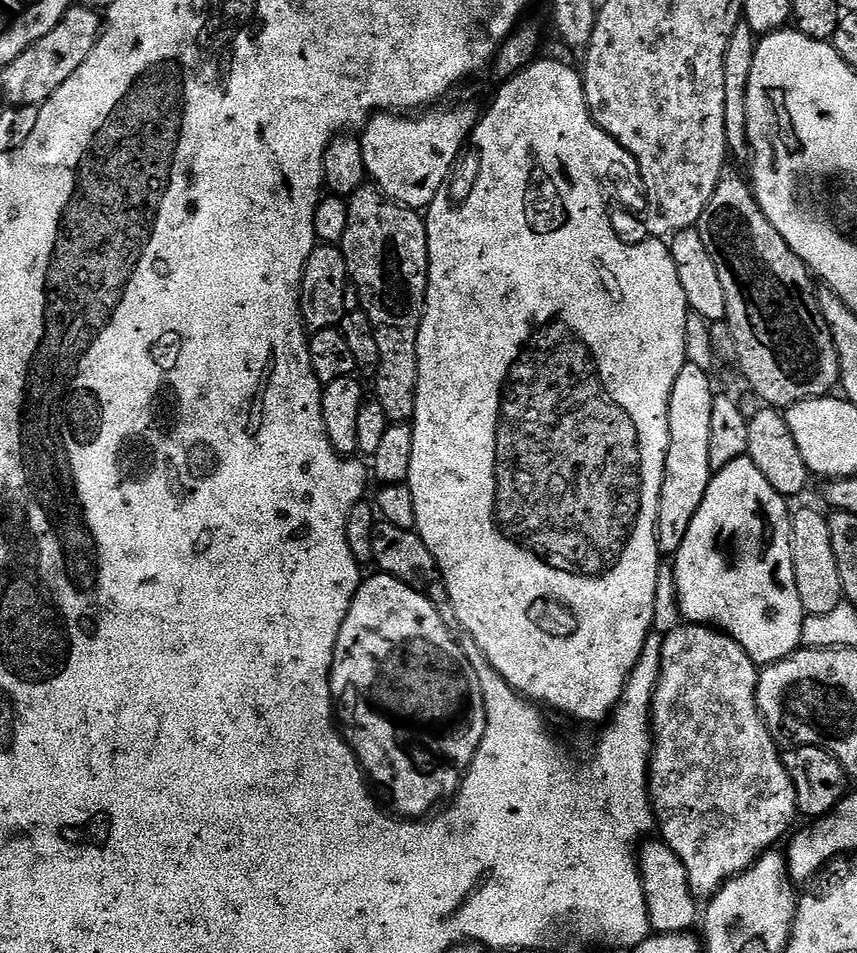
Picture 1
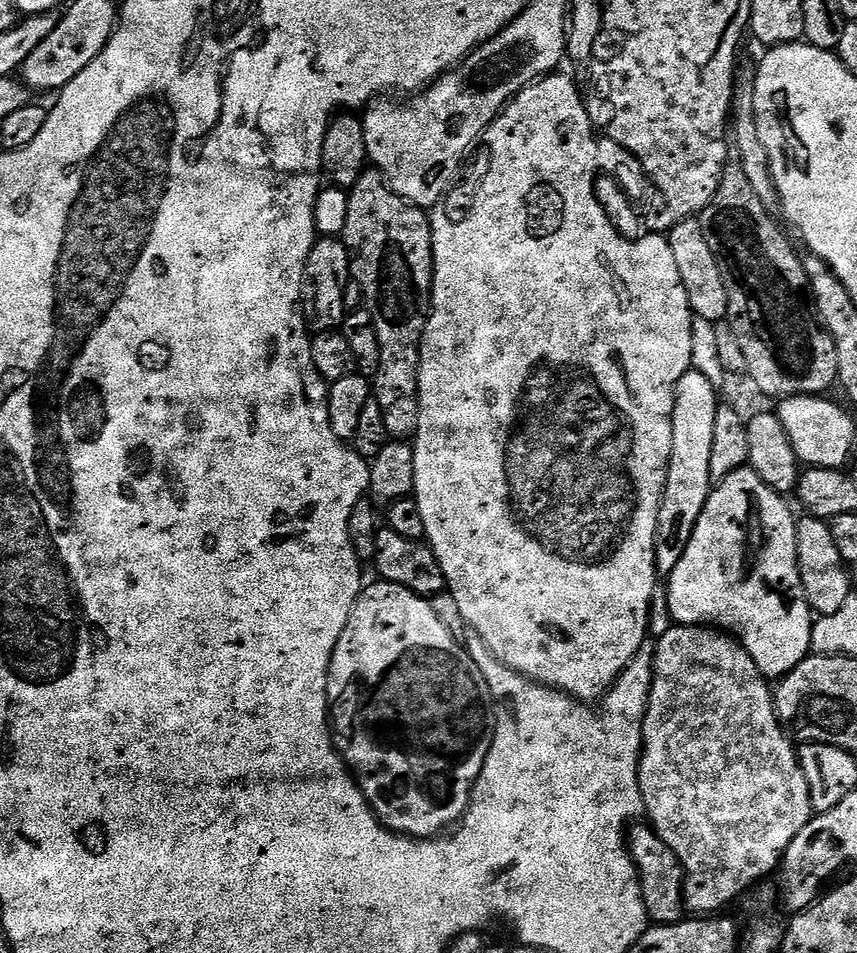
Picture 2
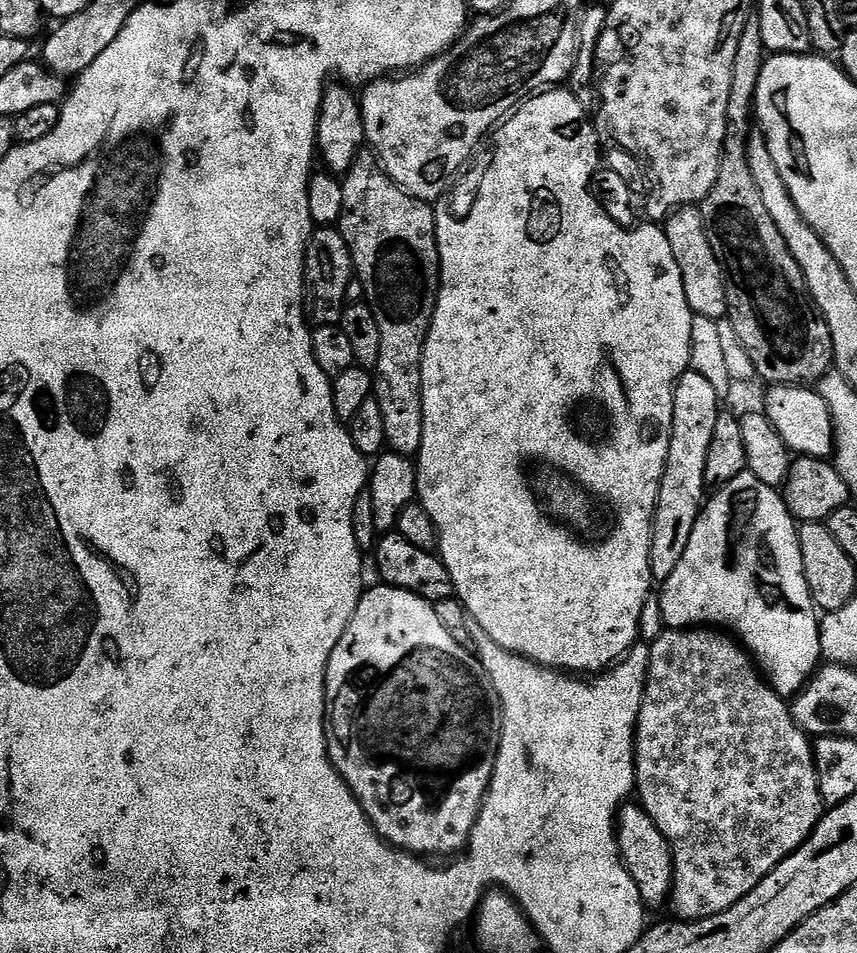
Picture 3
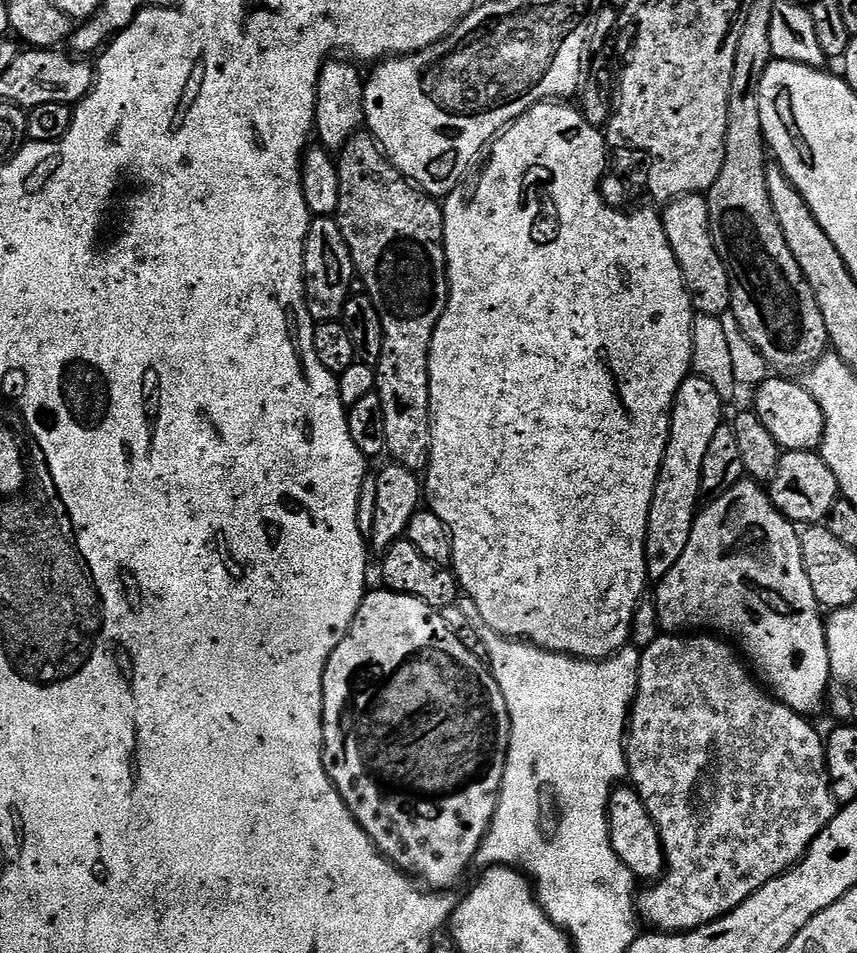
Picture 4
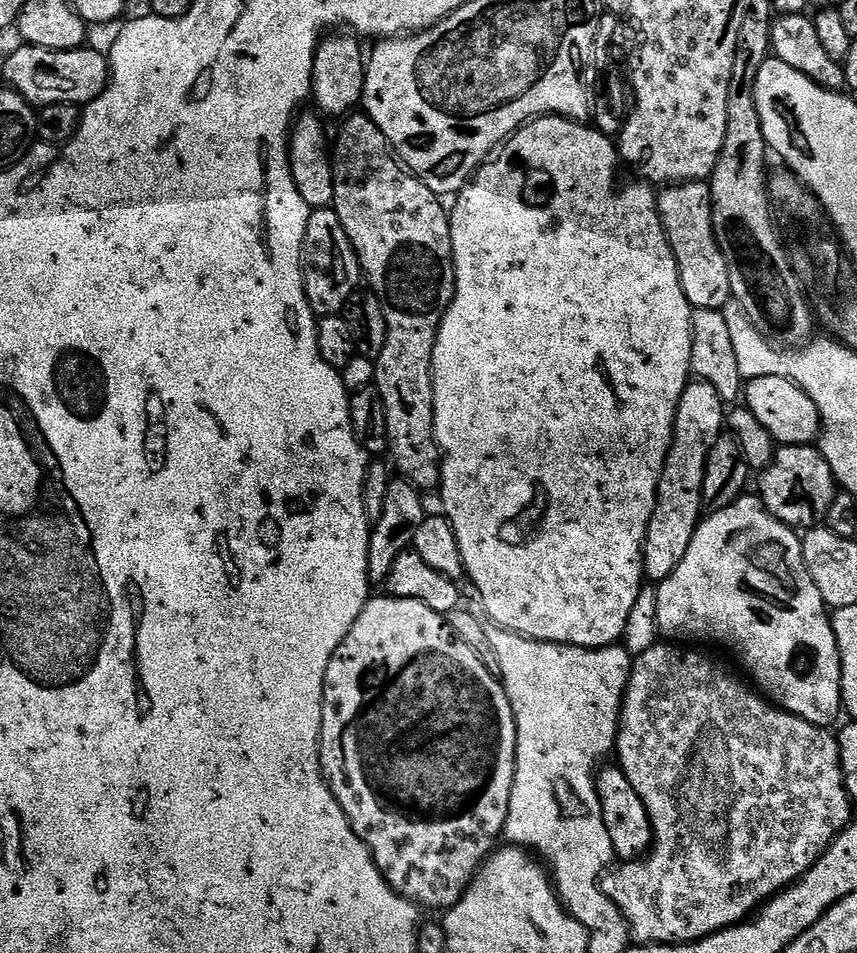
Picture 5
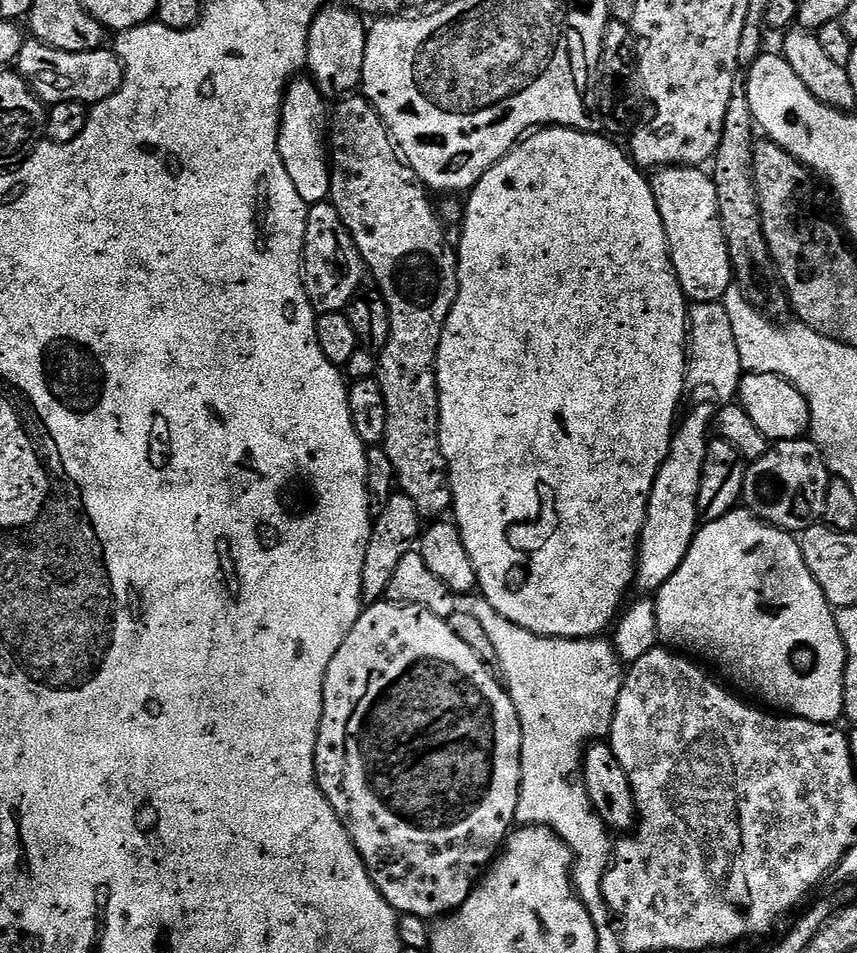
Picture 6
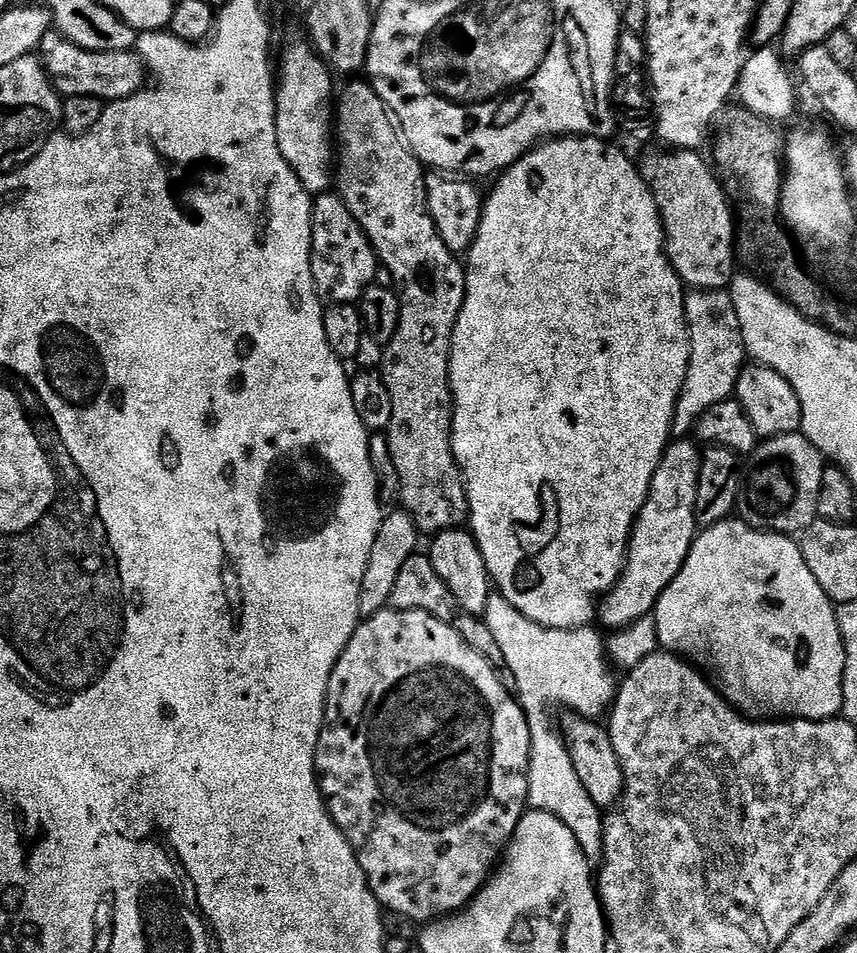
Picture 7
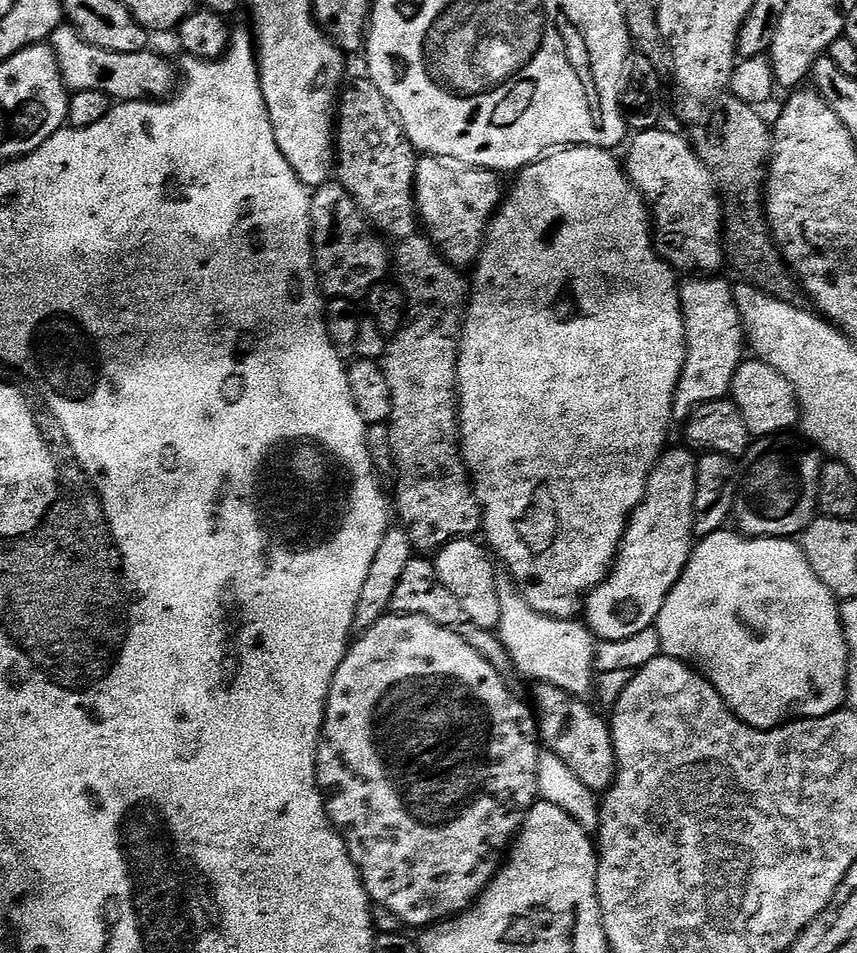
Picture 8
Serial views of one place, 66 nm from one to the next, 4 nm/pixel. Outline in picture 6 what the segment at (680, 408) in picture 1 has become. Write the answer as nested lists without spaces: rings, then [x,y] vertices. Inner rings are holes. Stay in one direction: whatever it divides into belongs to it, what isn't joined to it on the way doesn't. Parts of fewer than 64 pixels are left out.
[[[703,402],[692,407],[696,408],[689,410],[688,417],[685,420],[683,417],[672,433],[668,456],[658,470],[648,499],[648,517],[640,535],[634,581],[635,587],[640,587],[644,594],[659,592],[678,570],[678,566],[682,566],[698,531],[696,503],[702,482],[702,466],[706,462],[710,433],[714,428],[714,408]]]

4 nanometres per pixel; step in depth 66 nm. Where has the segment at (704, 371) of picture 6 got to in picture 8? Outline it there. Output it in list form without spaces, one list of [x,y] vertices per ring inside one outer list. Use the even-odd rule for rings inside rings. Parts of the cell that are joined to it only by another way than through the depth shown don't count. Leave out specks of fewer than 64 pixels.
[[[704,274],[699,278],[688,278],[679,285],[680,305],[684,315],[684,329],[686,330],[686,342],[688,353],[684,369],[680,375],[680,381],[676,387],[676,397],[672,403],[672,419],[676,422],[686,422],[692,416],[695,408],[701,408],[703,404],[709,404],[715,400],[725,399],[731,393],[734,374],[738,366],[745,359],[746,337],[744,335],[744,324],[740,320],[740,311],[734,302],[732,293],[733,285],[727,284],[716,274]]]

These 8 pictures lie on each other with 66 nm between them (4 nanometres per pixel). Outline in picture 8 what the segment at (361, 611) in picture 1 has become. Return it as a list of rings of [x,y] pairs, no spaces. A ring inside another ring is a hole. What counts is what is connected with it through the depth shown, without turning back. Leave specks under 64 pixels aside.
[[[389,614],[383,616],[378,622],[374,622],[374,626],[370,626],[368,632],[359,633],[360,641],[353,643],[349,647],[348,653],[344,655],[344,660],[338,666],[338,670],[334,674],[334,682],[330,686],[330,694],[328,695],[328,705],[324,711],[324,729],[320,732],[320,745],[316,751],[316,781],[320,787],[320,793],[324,795],[324,809],[328,812],[328,819],[332,821],[333,828],[339,832],[340,837],[344,839],[344,844],[348,848],[350,858],[354,862],[354,866],[360,870],[360,877],[364,883],[364,888],[368,892],[368,899],[373,905],[381,904],[386,906],[386,910],[390,910],[393,914],[398,914],[398,918],[404,926],[408,928],[416,928],[415,930],[423,930],[431,925],[441,923],[453,916],[459,916],[465,912],[476,899],[482,895],[487,884],[496,877],[502,865],[506,860],[506,853],[509,851],[510,845],[516,839],[517,832],[524,827],[524,819],[528,811],[538,803],[540,796],[540,787],[538,786],[538,770],[540,769],[540,758],[542,755],[542,744],[538,739],[538,725],[533,709],[528,708],[515,696],[513,689],[505,684],[504,680],[494,670],[494,666],[490,666],[490,662],[486,662],[486,658],[482,658],[474,650],[470,650],[470,646],[466,646],[466,642],[462,642],[459,631],[451,628],[443,628],[434,622],[430,622],[421,616],[402,616],[399,614]]]

